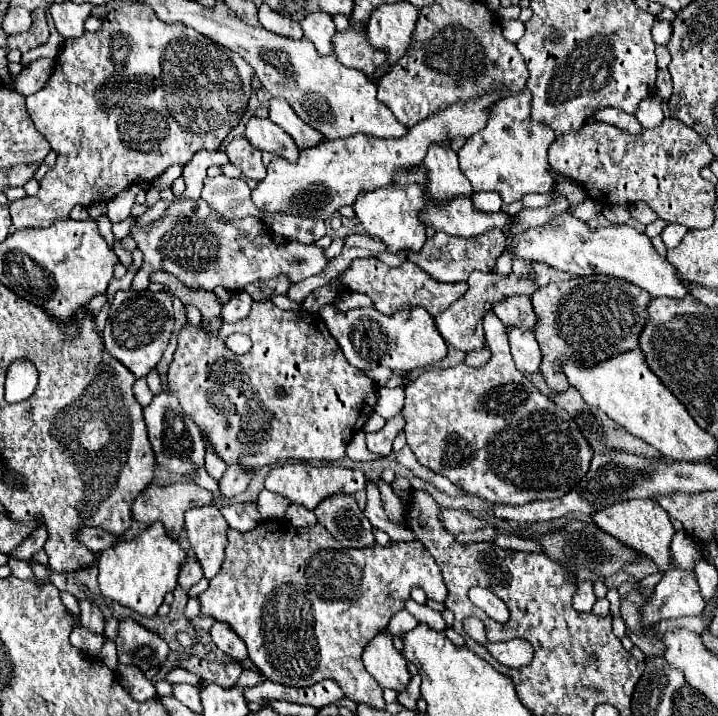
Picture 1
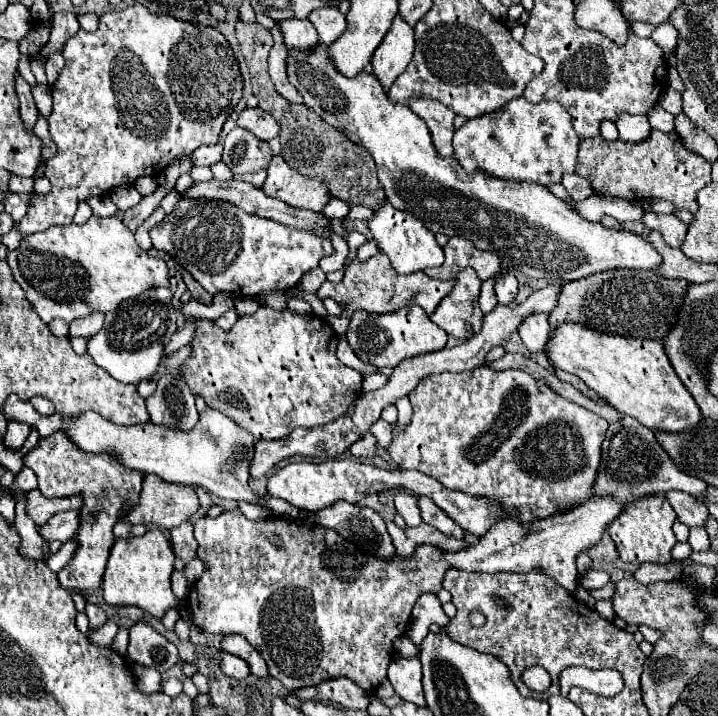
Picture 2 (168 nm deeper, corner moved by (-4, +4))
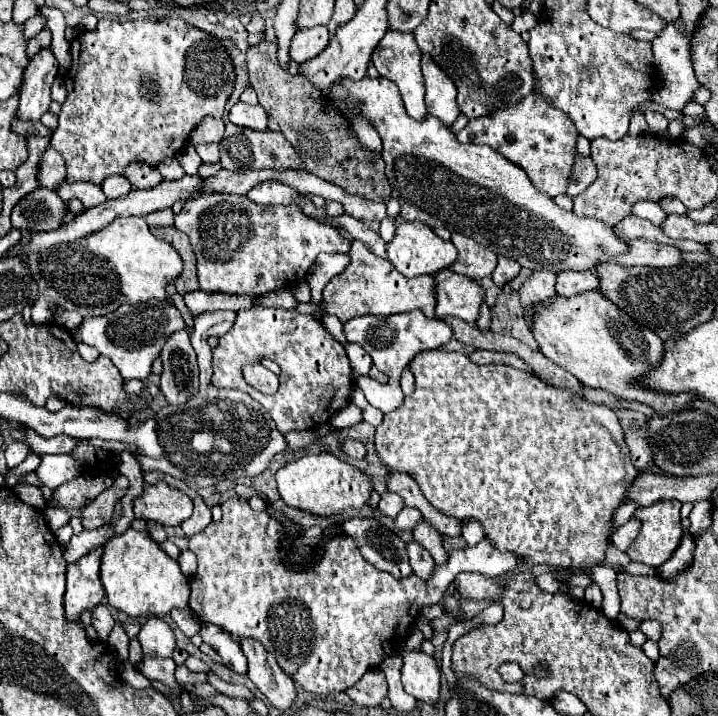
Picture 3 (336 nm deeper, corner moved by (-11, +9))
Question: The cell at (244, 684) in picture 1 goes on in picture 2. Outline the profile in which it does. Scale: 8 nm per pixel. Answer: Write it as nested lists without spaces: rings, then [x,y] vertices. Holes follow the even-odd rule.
[[[224,651],[220,653],[220,669],[222,669],[224,675],[234,677],[234,679],[246,679],[250,675],[244,659],[240,659],[236,655],[230,655],[230,653],[224,653]]]

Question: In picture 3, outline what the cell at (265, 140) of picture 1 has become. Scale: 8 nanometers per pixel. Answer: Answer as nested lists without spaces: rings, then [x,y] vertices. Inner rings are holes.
[[[237,102],[229,110],[229,120],[237,126],[245,126],[245,128],[253,128],[253,130],[267,130],[269,116],[261,104],[249,106],[245,102]]]

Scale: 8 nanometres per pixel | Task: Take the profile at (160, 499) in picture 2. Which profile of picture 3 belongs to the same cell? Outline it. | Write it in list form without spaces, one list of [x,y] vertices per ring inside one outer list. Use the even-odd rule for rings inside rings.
[[[157,482],[143,490],[133,502],[135,518],[153,520],[163,526],[179,526],[193,512],[193,502],[179,488],[167,486],[167,482]]]

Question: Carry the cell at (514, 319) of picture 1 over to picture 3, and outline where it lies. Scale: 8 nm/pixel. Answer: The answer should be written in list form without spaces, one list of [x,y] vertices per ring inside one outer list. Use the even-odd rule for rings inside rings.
[[[499,258],[499,264],[497,264],[495,274],[493,274],[491,278],[493,278],[493,282],[495,282],[499,288],[503,288],[507,282],[511,282],[513,278],[517,278],[519,272],[521,272],[519,262],[515,262],[515,260],[511,260],[511,258]]]

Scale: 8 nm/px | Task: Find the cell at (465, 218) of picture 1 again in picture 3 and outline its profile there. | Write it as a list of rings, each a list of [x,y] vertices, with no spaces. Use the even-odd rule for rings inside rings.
[[[365,76],[363,80],[345,78],[343,82],[339,82],[339,86],[335,86],[335,94],[331,94],[329,100],[335,104],[339,102],[339,98],[359,98],[359,102],[363,102],[359,114],[363,114],[363,118],[371,118],[371,124],[381,136],[381,156],[385,160],[385,174],[393,188],[391,196],[399,200],[401,216],[405,220],[419,220],[425,222],[429,228],[445,228],[449,232],[467,234],[497,256],[517,260],[523,268],[551,270],[555,274],[563,270],[591,270],[593,266],[601,264],[605,256],[619,256],[629,250],[629,244],[619,238],[611,226],[599,222],[597,218],[581,218],[575,216],[571,210],[559,208],[553,198],[547,198],[547,194],[531,186],[531,180],[519,166],[499,156],[489,146],[459,144],[457,136],[431,114],[421,120],[413,120],[405,112],[399,90],[391,80],[381,76]]]

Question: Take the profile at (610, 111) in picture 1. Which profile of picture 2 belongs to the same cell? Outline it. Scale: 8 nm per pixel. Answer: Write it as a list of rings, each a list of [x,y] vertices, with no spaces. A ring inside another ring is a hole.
[[[624,115],[620,117],[620,123],[616,123],[616,127],[620,131],[620,139],[624,141],[644,141],[652,131],[648,115]]]

